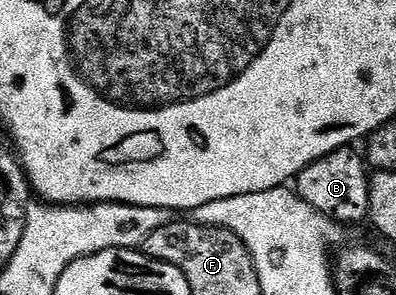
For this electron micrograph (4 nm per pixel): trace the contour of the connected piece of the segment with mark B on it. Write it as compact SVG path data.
M341 146L338 150L328 152L328 156L320 156L320 160L305 166L296 179L297 194L305 202L312 204L316 212L339 224L365 223L370 216L368 192L371 171L367 167L365 157L356 151L354 146Z

